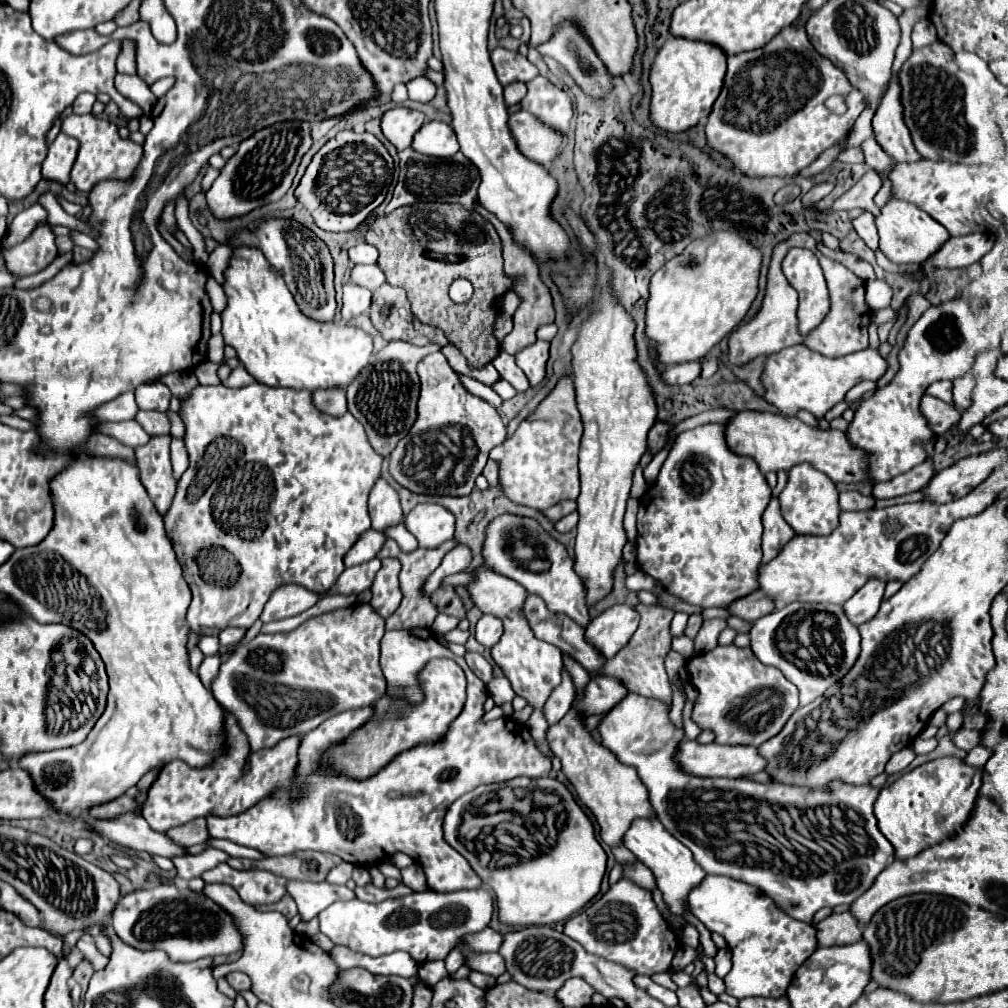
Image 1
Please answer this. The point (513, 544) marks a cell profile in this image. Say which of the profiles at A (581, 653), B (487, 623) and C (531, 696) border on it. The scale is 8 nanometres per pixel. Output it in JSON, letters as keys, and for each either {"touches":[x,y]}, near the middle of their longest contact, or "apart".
{"A":{"touches":[562,613]},"B":"apart","C":{"touches":[506,576]}}

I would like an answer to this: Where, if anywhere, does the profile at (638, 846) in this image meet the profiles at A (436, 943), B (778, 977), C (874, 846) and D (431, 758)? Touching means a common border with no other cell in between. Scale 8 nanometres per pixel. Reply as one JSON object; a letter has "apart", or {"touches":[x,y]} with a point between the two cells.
{"A":"apart","B":{"touches":[692,890]},"C":{"touches":[683,844]},"D":"apart"}

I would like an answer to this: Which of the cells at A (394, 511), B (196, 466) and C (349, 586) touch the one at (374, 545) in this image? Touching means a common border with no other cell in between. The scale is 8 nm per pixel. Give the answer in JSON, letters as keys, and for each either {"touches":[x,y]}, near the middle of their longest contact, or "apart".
{"A":{"touches":[376,530]},"B":{"touches":[351,546]},"C":{"touches":[361,563]}}

